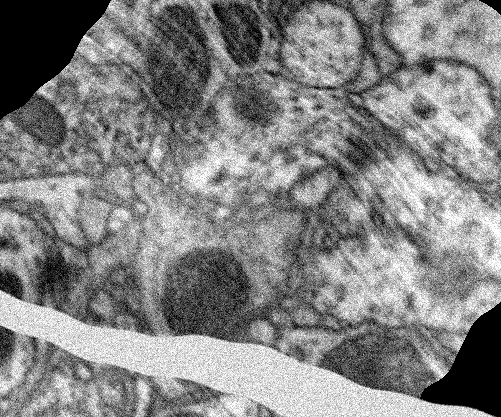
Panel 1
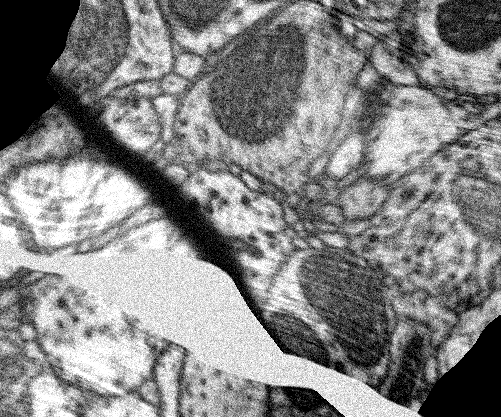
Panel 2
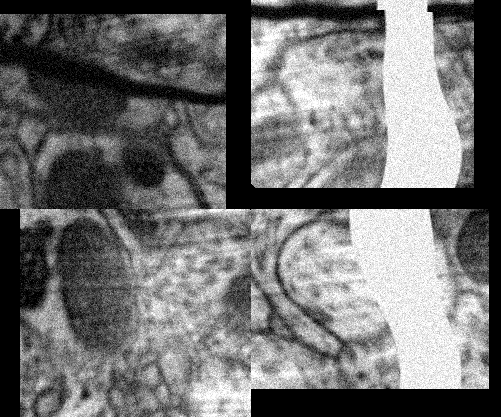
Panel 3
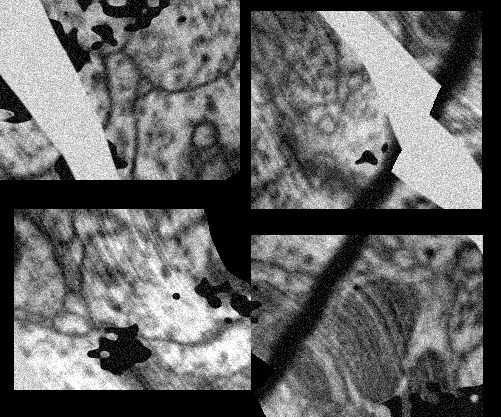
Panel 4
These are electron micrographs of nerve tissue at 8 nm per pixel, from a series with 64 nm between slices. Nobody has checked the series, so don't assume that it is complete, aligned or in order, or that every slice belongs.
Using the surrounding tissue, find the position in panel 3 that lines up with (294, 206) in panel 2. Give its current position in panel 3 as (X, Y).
(131, 409)

